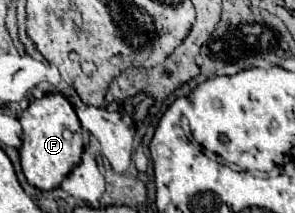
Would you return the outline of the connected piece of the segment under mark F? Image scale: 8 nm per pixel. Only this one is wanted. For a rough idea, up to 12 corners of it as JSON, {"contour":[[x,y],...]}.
{"contour":[[61,93],[21,113],[21,167],[49,191],[81,161],[85,135]]}

